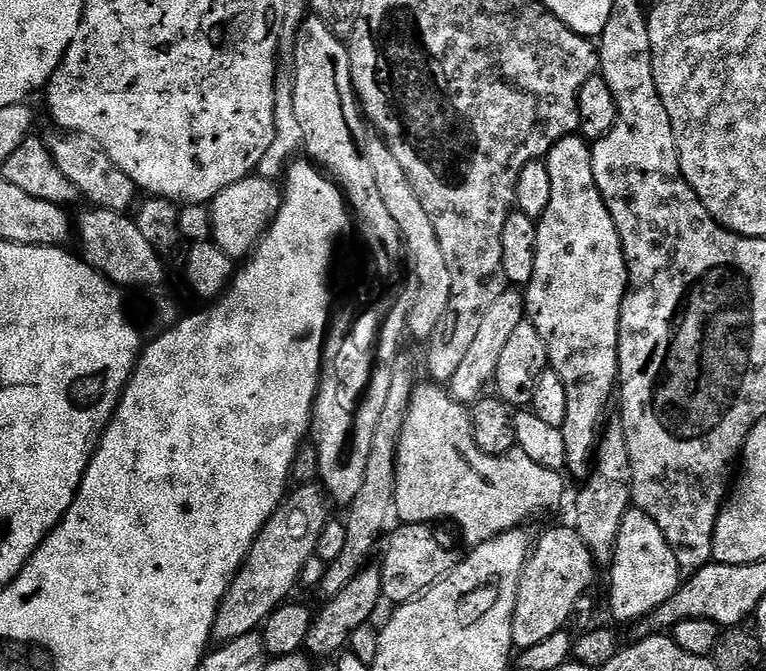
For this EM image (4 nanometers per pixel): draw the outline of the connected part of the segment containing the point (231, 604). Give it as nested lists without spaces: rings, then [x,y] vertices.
[[[319,483],[302,484],[287,493],[280,509],[267,520],[256,536],[244,565],[226,590],[214,618],[212,640],[228,644],[234,638],[256,632],[267,621],[269,614],[289,599],[296,584],[301,583],[304,567],[316,555],[318,538],[326,530],[330,519],[330,497]]]

